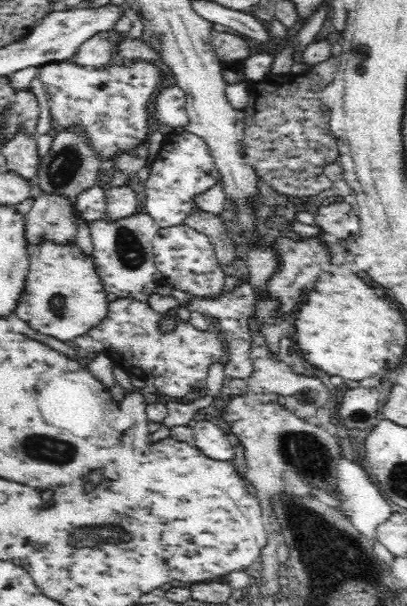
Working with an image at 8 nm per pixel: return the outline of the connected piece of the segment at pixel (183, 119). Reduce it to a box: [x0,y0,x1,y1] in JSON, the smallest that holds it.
[156,86,188,128]

